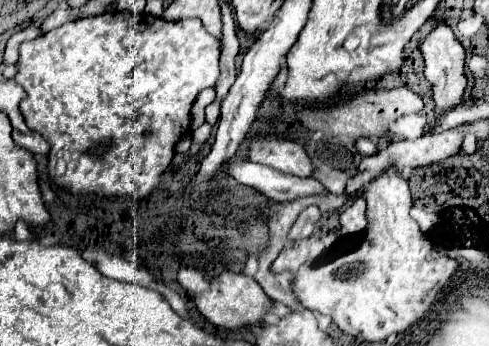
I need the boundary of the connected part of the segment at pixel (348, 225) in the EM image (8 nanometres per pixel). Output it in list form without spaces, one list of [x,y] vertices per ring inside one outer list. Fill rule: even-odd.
[[[358,196],[350,206],[346,206],[340,214],[340,224],[350,232],[350,234],[356,234],[356,232],[362,232],[366,226],[368,226],[368,220],[366,220],[366,202],[362,196]]]

